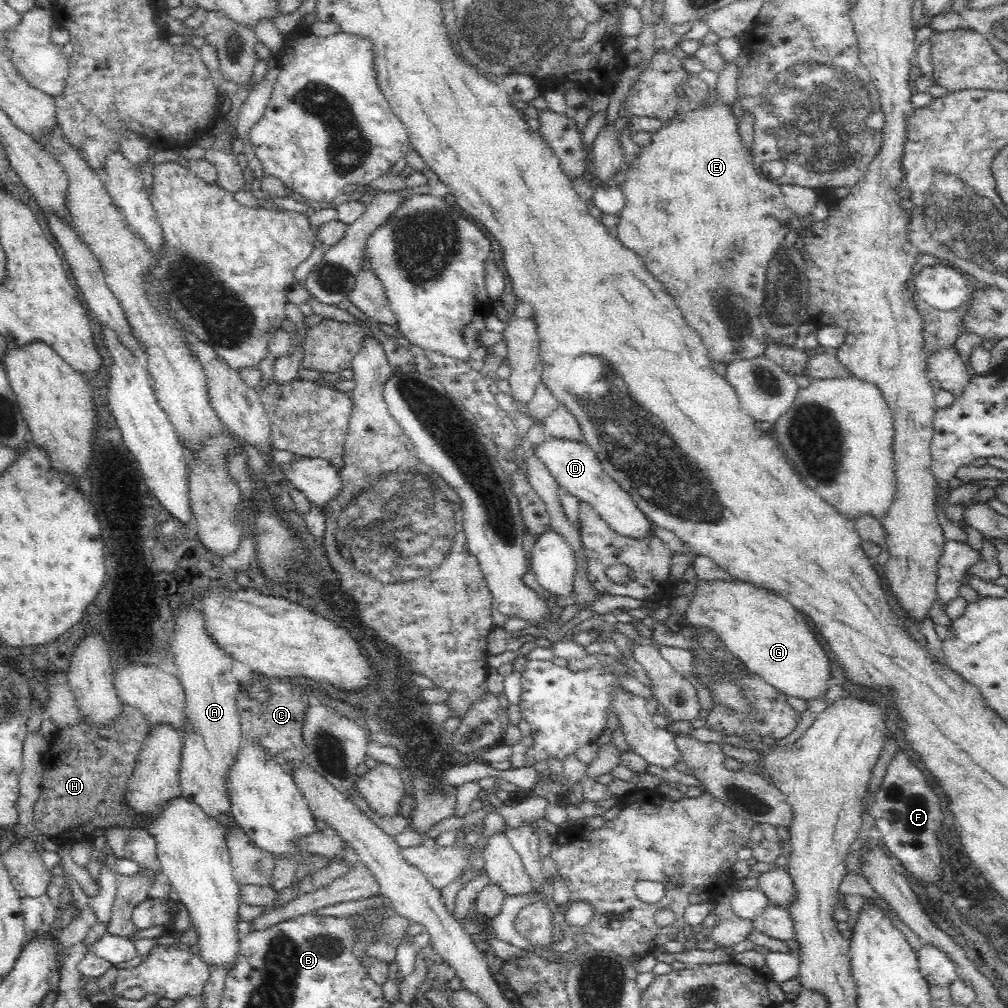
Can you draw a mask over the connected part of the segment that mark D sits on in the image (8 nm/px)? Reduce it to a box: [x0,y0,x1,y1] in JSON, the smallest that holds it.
[535,439,654,539]

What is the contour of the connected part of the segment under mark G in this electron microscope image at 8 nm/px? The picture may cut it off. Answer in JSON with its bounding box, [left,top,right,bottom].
[685,580,831,702]

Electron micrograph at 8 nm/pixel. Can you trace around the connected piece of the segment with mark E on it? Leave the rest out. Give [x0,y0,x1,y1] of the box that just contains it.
[616,80,790,363]

